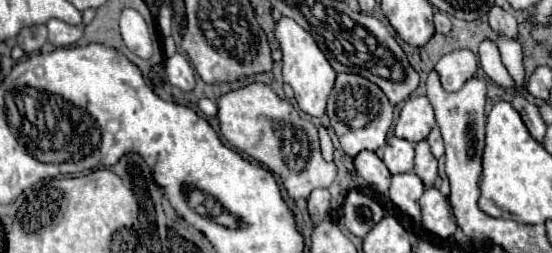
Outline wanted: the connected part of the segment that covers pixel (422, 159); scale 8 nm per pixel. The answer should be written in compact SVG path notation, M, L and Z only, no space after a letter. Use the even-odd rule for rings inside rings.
M428 141L416 143L416 159L414 159L414 173L422 179L426 187L432 187L438 177L438 161L430 153Z

